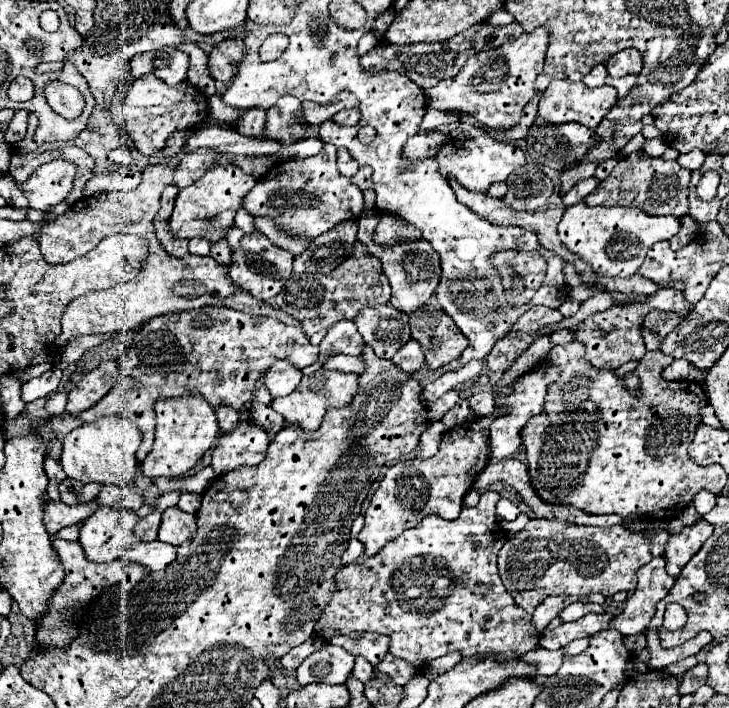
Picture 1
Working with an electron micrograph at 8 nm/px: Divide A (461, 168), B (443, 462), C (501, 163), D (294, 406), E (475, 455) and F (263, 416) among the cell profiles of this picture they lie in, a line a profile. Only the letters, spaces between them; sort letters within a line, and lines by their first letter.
A C
B E
D
F

